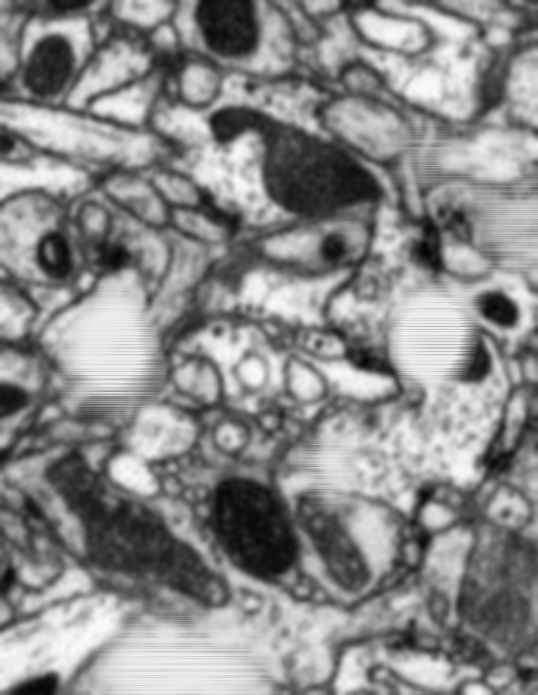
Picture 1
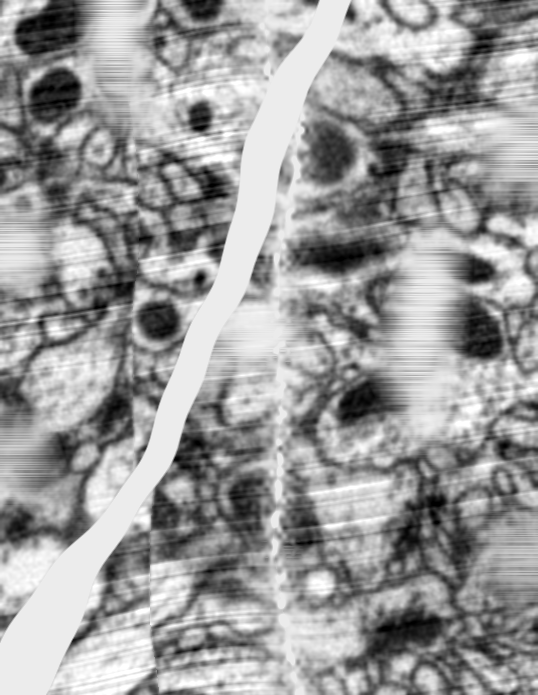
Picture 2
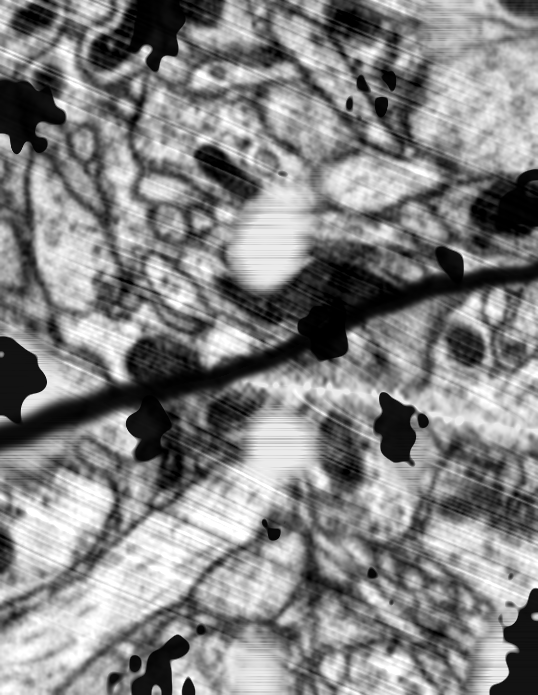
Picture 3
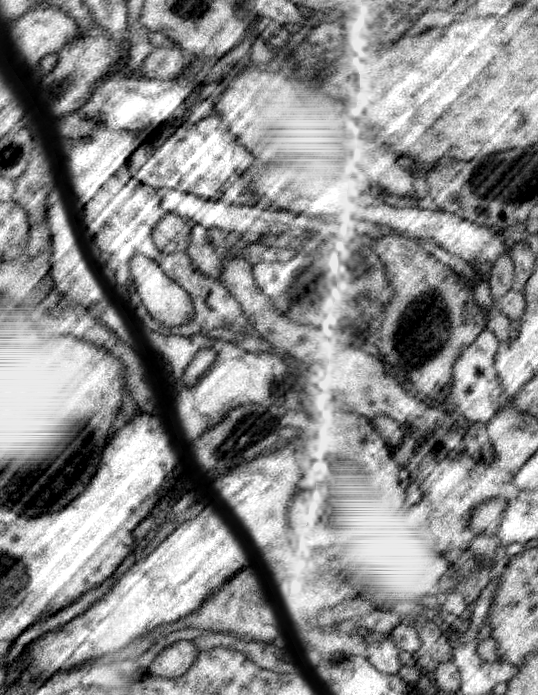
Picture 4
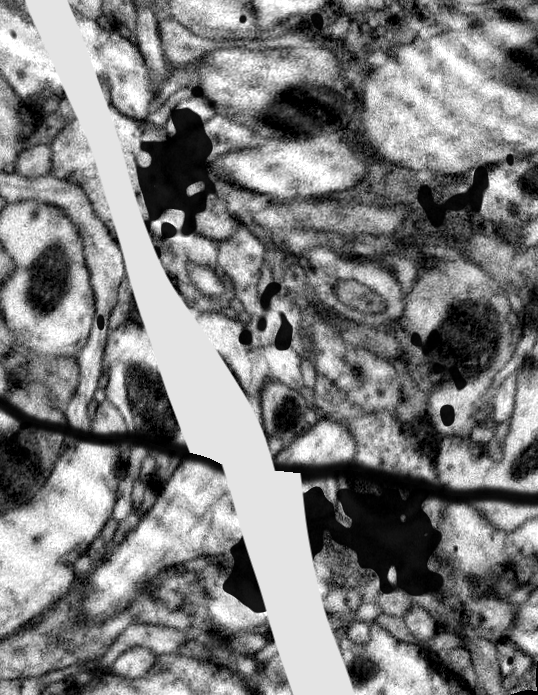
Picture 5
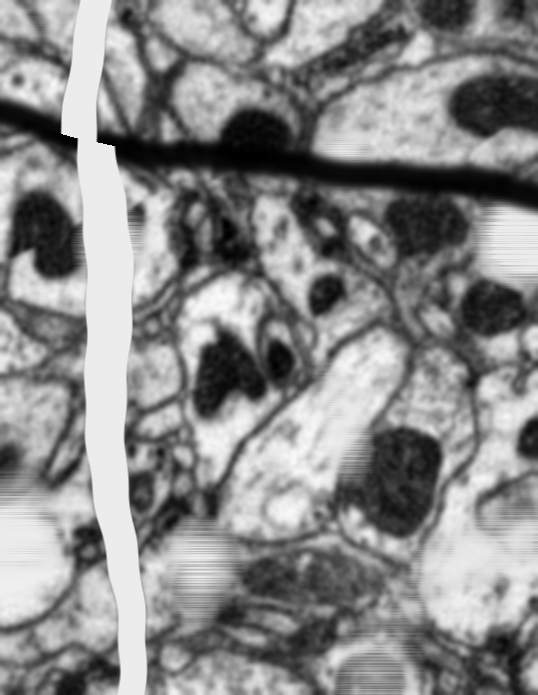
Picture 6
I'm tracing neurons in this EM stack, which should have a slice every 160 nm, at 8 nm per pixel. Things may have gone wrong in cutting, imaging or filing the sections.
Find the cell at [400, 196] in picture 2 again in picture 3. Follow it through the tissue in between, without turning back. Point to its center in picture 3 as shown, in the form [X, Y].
[405, 268]

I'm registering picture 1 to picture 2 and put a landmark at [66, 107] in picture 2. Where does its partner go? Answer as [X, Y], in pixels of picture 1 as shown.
[69, 79]

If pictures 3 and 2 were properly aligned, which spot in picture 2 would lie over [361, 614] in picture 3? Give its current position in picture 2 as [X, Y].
[380, 613]

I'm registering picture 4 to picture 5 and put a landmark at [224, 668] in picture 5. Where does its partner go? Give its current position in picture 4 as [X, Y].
[263, 670]

